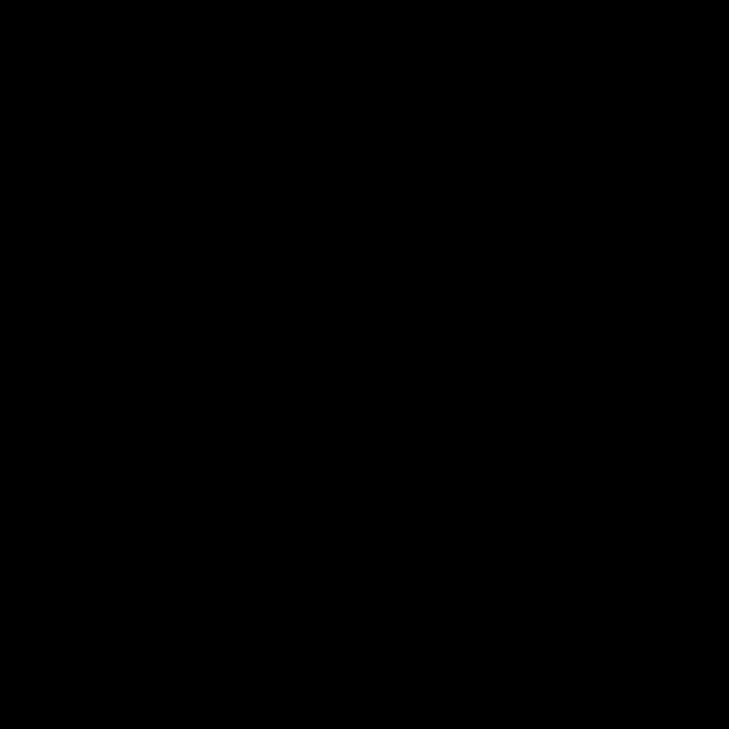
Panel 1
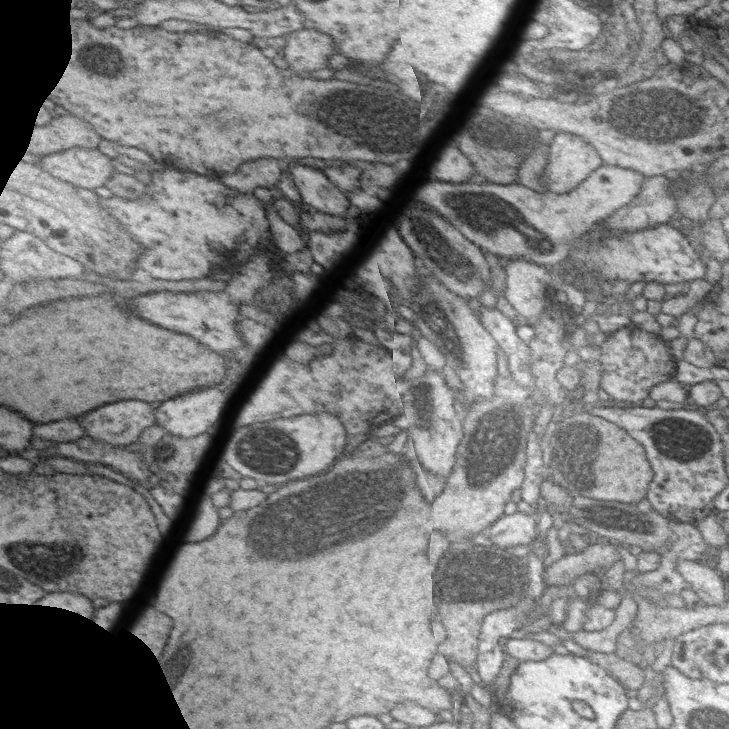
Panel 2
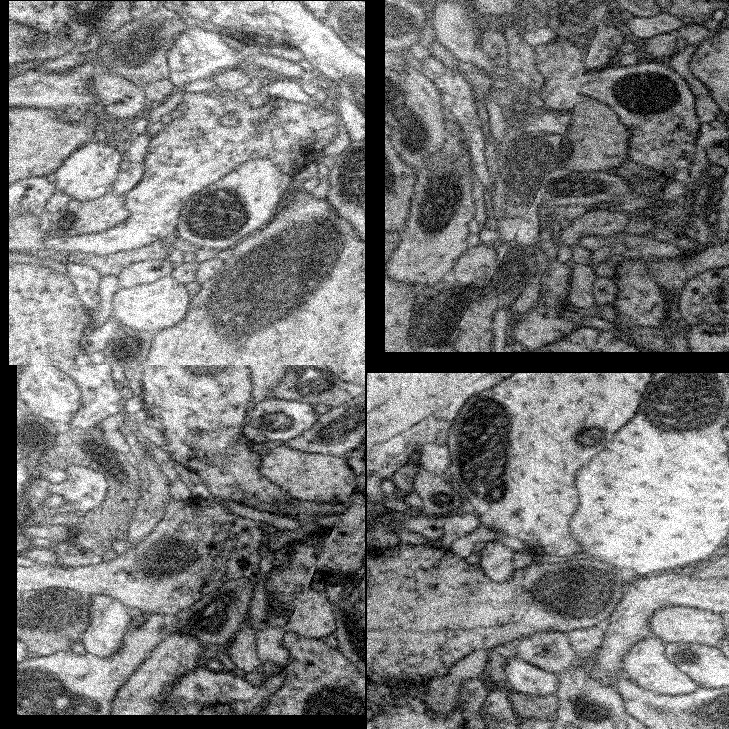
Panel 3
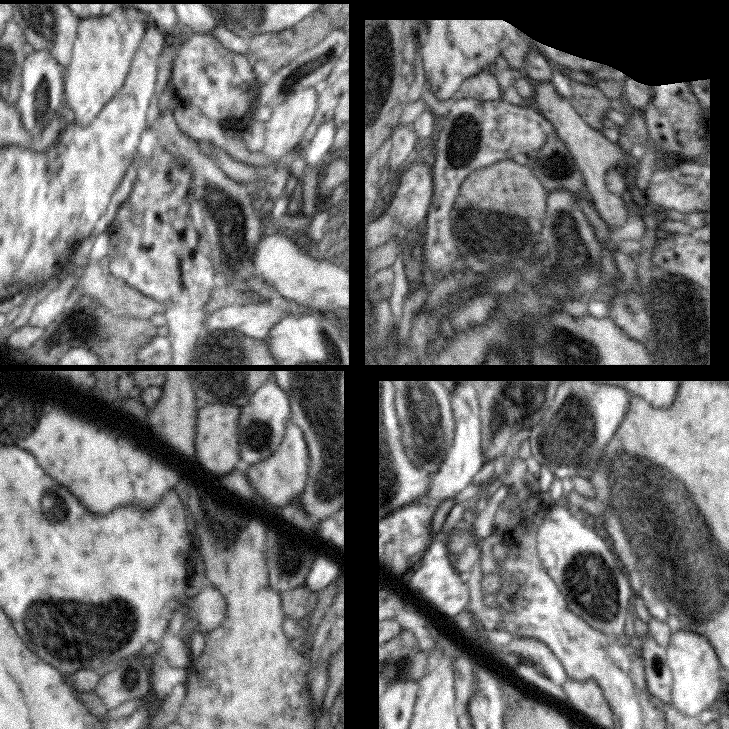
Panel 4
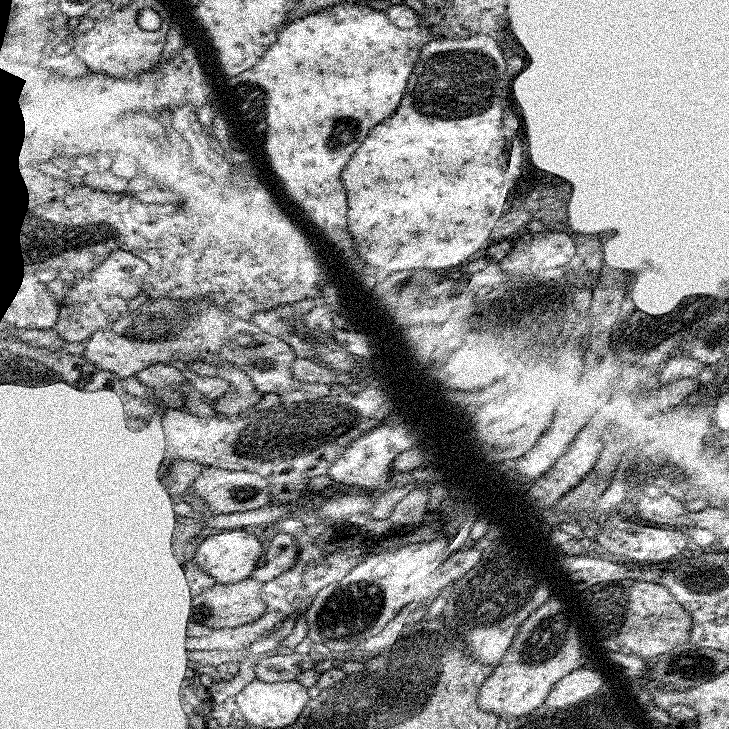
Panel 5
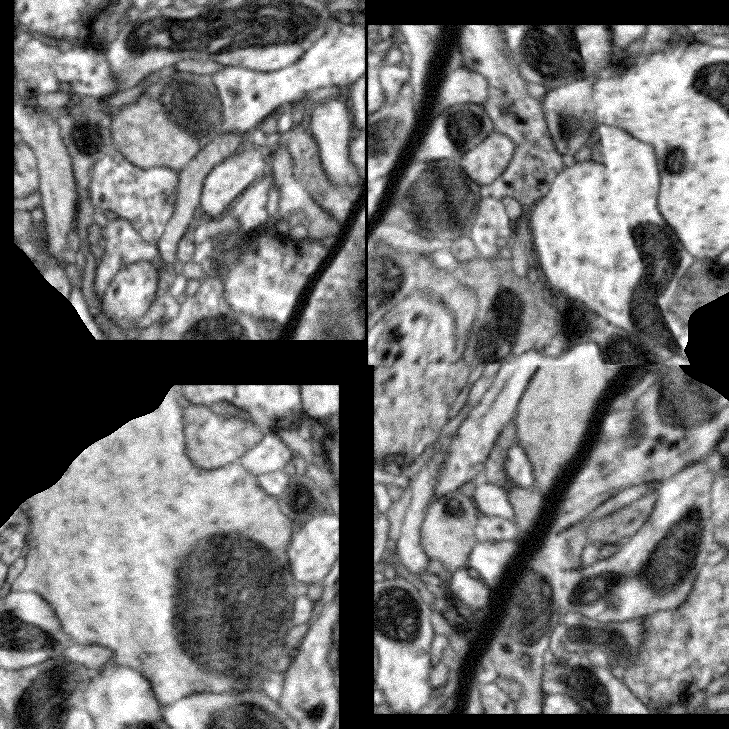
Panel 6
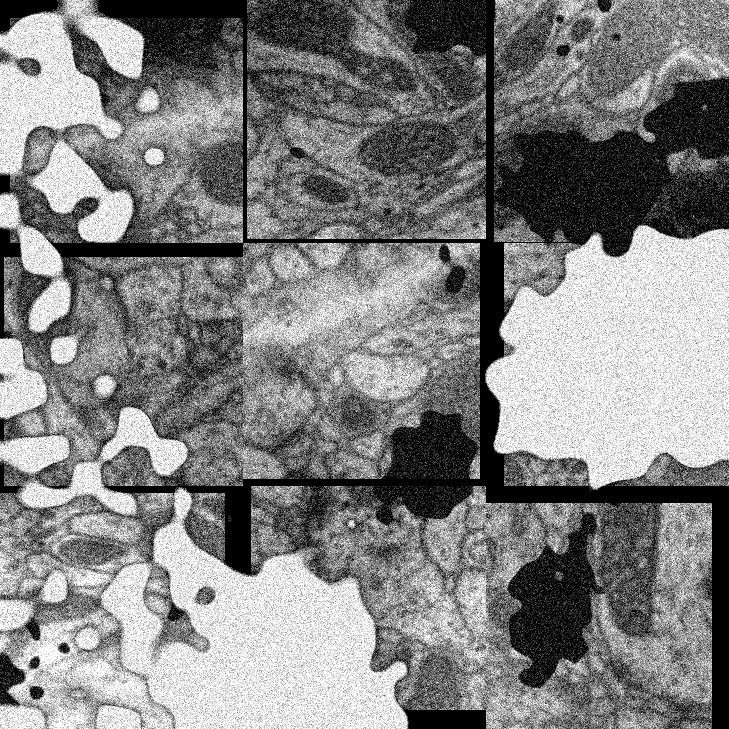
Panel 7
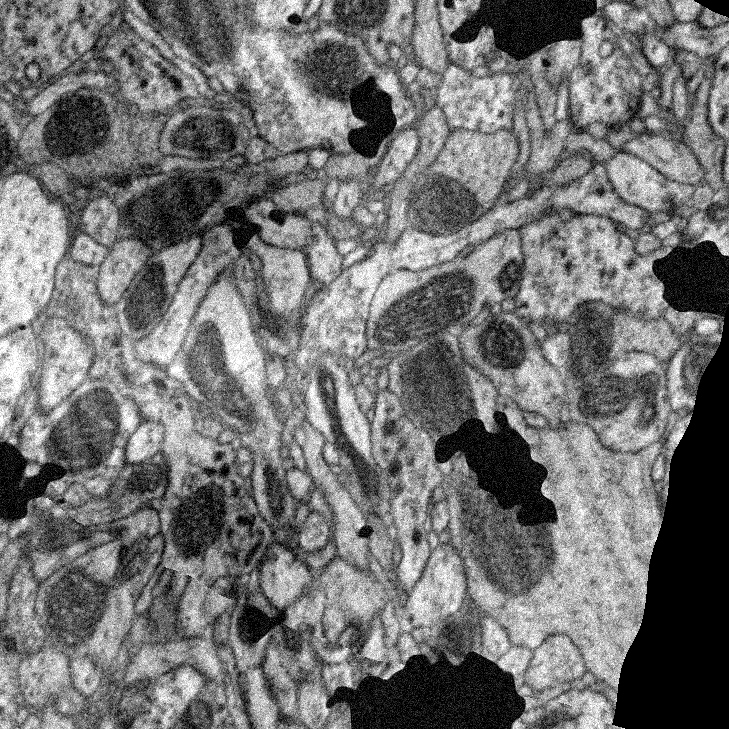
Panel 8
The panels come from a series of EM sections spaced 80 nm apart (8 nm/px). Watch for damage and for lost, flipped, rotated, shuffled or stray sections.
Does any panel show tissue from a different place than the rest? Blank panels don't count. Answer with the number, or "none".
none

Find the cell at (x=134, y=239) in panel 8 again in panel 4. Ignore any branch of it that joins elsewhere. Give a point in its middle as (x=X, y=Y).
(x=220, y=454)

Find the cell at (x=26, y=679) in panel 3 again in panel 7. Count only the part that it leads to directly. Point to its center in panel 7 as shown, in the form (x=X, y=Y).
(x=57, y=618)

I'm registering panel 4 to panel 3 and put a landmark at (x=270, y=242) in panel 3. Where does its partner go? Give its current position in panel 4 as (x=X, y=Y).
(x=620, y=533)

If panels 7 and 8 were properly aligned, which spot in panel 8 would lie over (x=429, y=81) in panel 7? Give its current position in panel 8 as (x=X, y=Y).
(x=126, y=510)

